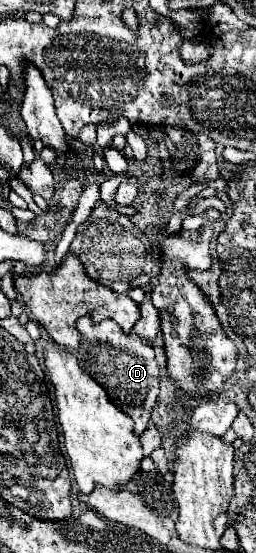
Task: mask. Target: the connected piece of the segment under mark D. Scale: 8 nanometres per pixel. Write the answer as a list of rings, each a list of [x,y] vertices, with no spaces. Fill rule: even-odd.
[[[84,315],[76,323],[78,333],[82,335],[82,347],[76,349],[76,357],[106,387],[106,393],[110,395],[112,403],[118,403],[116,407],[122,407],[132,421],[134,421],[134,433],[140,435],[150,421],[152,407],[156,405],[158,397],[158,385],[160,385],[160,365],[156,361],[154,345],[138,337],[136,333],[124,335],[124,331],[118,327],[118,323],[104,319],[102,323],[90,321],[90,315]]]

